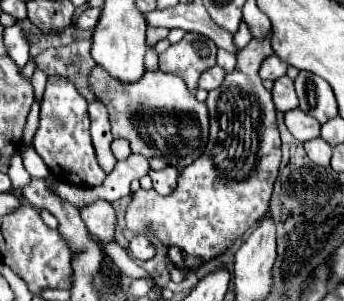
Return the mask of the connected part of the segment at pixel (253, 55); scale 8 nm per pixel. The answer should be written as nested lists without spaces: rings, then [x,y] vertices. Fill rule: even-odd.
[[[272,32],[264,38],[252,38],[246,48],[238,50],[236,68],[230,74],[226,74],[222,86],[208,92],[206,106],[210,112],[210,138],[204,154],[194,164],[190,164],[180,172],[178,188],[168,196],[160,196],[156,190],[134,192],[134,198],[126,210],[126,226],[134,234],[148,232],[150,236],[158,238],[162,244],[178,246],[188,256],[196,256],[206,264],[216,256],[220,256],[222,252],[226,252],[266,214],[282,156],[280,134],[276,126],[276,108],[270,92],[262,86],[262,80],[258,76],[260,64],[270,54],[274,54],[270,42],[272,42]]]

